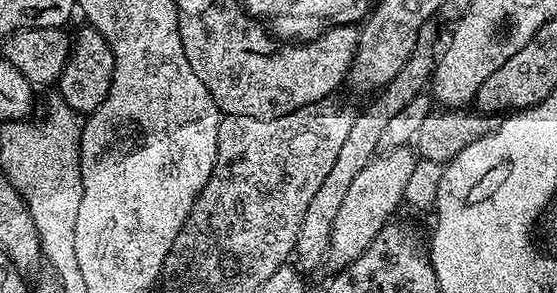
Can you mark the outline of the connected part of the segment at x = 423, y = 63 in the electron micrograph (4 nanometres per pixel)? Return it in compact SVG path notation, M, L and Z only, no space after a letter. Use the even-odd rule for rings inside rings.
M428 24L425 28L421 28L421 32L417 36L417 44L413 48L413 56L409 56L409 60L405 60L405 68L401 68L401 72L397 72L397 76L393 76L393 80L389 80L389 84L378 91L377 96L372 97L375 99L364 110L360 109L356 113L353 120L353 128L348 133L339 155L337 155L337 161L333 163L329 176L325 176L325 181L321 183L321 188L317 188L316 194L313 195L313 201L310 202L308 210L305 211L305 220L301 220L301 232L297 232L297 244L293 255L300 271L315 270L319 265L324 265L327 262L327 249L333 236L333 219L336 218L337 211L341 209L341 204L345 201L347 190L353 185L353 179L361 173L361 168L365 168L365 164L369 164L372 158L380 153L381 135L389 119L395 113L401 112L401 108L405 108L405 104L409 104L409 100L413 100L413 96L424 93L428 89L436 61L437 46L435 50L434 25Z

